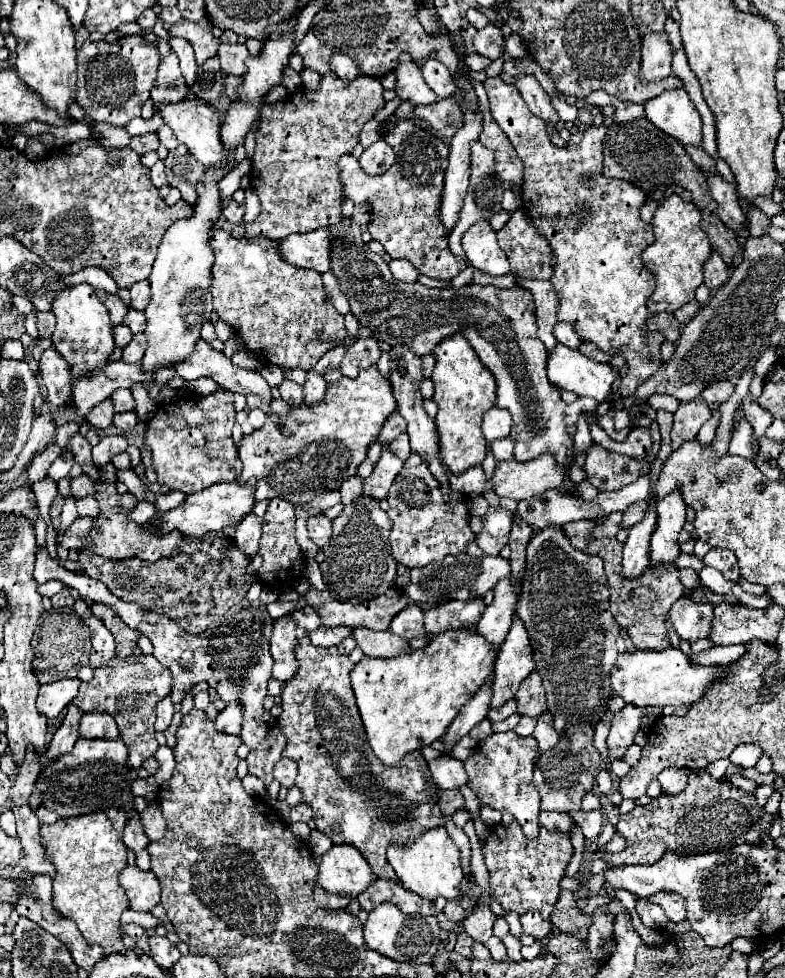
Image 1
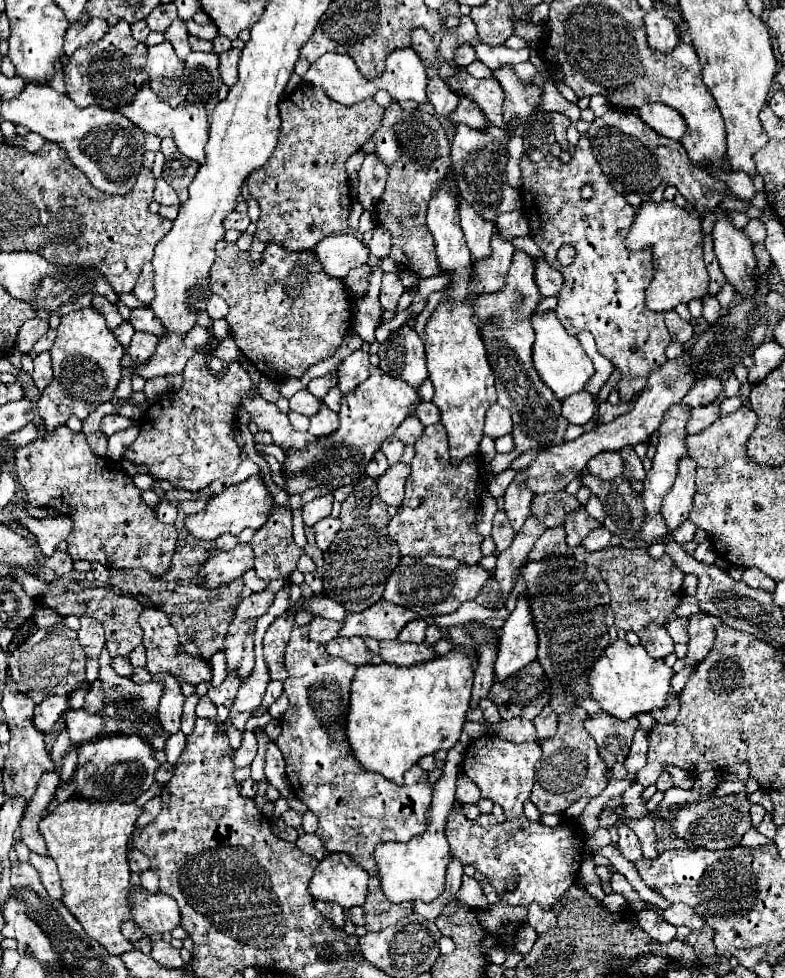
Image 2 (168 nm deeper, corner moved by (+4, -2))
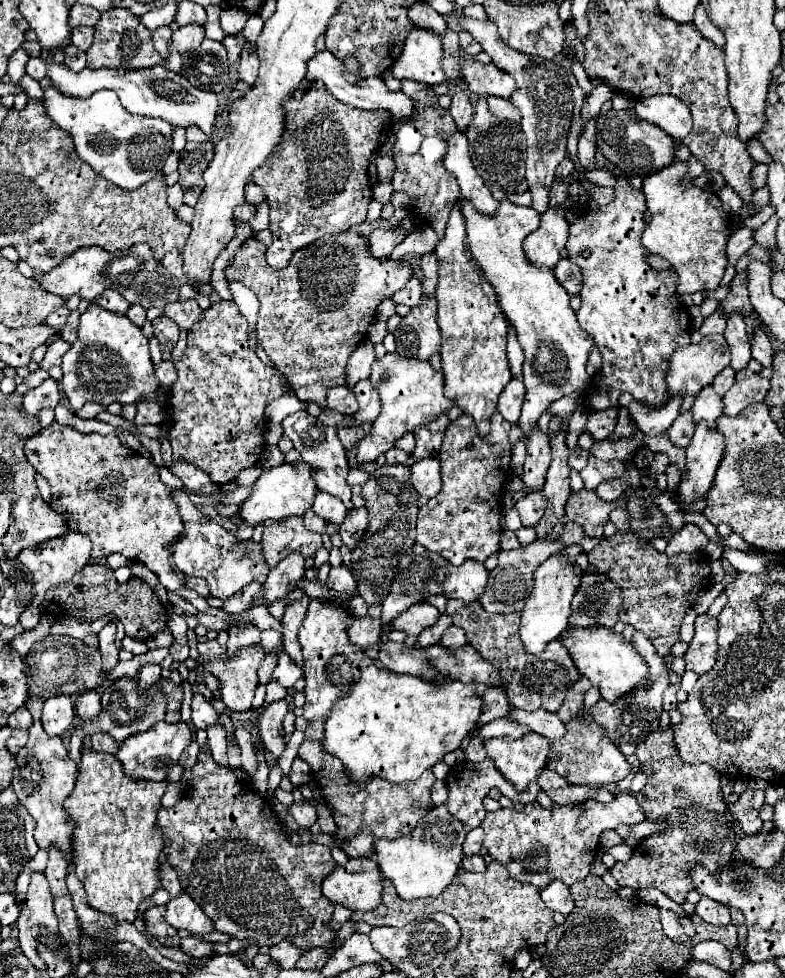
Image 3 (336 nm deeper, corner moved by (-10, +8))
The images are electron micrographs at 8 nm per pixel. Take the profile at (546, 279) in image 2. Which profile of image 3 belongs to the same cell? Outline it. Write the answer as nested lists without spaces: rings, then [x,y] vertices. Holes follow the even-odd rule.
[[[559,260],[555,266],[555,276],[557,276],[559,284],[567,290],[569,296],[577,296],[581,292],[583,276],[581,276],[581,268],[575,262]]]

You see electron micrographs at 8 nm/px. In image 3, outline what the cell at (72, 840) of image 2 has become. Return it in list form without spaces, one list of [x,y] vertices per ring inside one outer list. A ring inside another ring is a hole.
[[[81,748],[81,764],[77,784],[71,796],[65,800],[67,814],[77,822],[73,834],[73,858],[75,858],[75,874],[81,880],[87,902],[91,908],[99,912],[107,912],[117,916],[117,920],[133,922],[137,918],[139,904],[149,898],[159,886],[159,854],[165,848],[165,838],[157,828],[157,812],[161,808],[161,798],[165,794],[167,780],[149,782],[135,780],[123,772],[123,764],[113,754],[103,754],[93,748]]]

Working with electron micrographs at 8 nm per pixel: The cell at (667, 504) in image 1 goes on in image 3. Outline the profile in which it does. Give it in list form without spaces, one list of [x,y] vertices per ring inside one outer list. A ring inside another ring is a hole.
[[[697,424],[697,430],[685,450],[689,472],[679,484],[679,498],[691,504],[709,492],[725,452],[725,440],[721,432],[707,424]]]

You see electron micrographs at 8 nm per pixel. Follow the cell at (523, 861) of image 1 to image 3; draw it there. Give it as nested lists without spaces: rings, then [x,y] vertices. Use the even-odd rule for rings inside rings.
[[[627,792],[617,794],[609,804],[587,800],[585,810],[581,804],[553,804],[553,808],[547,810],[537,802],[531,802],[525,804],[521,812],[515,808],[501,808],[499,812],[487,814],[481,824],[485,830],[483,848],[487,848],[491,858],[505,864],[509,868],[509,874],[519,882],[545,888],[551,880],[559,878],[571,886],[589,874],[589,866],[595,860],[599,834],[603,830],[615,830],[621,824],[633,826],[643,820],[645,814],[641,806]]]

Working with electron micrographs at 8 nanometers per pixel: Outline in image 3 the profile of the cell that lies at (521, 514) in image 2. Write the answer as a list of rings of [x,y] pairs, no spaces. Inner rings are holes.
[[[535,426],[527,434],[527,458],[523,466],[523,484],[529,490],[541,490],[545,484],[545,474],[551,462],[551,448],[549,448],[549,436],[545,430],[539,430]]]

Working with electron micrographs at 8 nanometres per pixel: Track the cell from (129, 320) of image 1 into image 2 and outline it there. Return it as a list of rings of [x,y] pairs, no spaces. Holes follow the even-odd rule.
[[[135,308],[135,310],[131,310],[129,324],[137,332],[149,332],[149,334],[157,334],[157,336],[163,336],[165,334],[159,318],[149,308]]]

